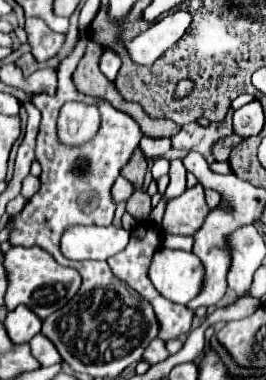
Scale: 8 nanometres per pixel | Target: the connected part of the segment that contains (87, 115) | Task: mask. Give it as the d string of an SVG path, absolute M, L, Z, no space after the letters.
M66 103L58 117L58 141L70 147L84 145L94 139L100 127L100 111L96 105Z

